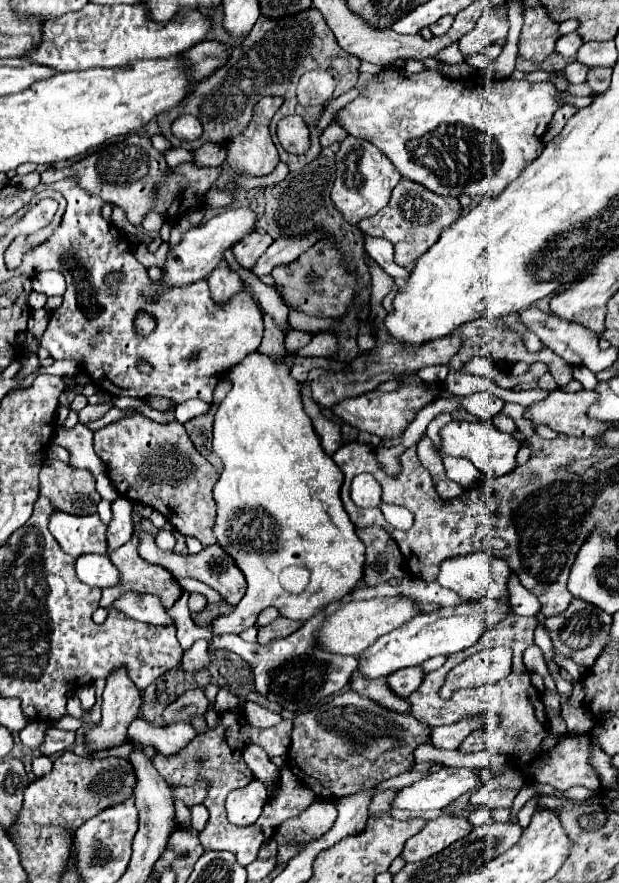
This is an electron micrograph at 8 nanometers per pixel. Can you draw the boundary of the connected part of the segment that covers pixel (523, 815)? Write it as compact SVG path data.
M535 796L527 801L524 807L519 811L517 815L518 824L522 826L522 828L526 829L530 823L531 817L537 808L537 800L538 796Z

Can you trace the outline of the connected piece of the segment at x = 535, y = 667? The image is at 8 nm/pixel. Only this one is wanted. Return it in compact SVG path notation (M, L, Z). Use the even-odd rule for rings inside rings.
M532 646L530 650L526 650L524 664L526 664L526 668L530 672L536 672L536 674L540 674L544 678L544 684L546 684L548 691L557 692L555 682L552 680L550 672L548 672L548 664L544 660L544 654L542 654L542 650L538 646Z

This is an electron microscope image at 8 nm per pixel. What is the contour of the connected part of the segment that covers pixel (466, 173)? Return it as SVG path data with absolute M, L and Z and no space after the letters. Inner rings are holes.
M392 70L392 72L380 72L374 76L374 80L368 82L368 86L364 88L364 92L352 100L350 104L346 104L342 110L340 110L340 124L346 128L346 132L350 136L358 136L358 138L366 138L368 142L372 142L376 148L380 148L390 160L392 164L400 170L402 176L426 186L428 190L436 192L436 194L442 194L442 196L452 196L452 198L460 198L464 194L468 196L484 196L484 198L492 198L492 196L498 196L506 184L510 184L526 164L530 164L534 158L538 158L538 148L540 148L540 142L542 142L542 136L554 116L554 112L558 110L558 102L556 102L556 88L552 82L528 82L528 80L494 80L486 74L474 74L466 80L452 80L452 78L446 78L446 76L440 76L432 70L422 70L418 74L410 74L410 72L402 72L402 70Z

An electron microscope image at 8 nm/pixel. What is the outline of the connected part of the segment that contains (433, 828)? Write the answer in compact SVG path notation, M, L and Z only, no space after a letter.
M442 816L436 820L430 820L428 826L422 828L420 834L412 836L402 850L402 858L406 862L420 862L440 850L444 850L446 846L450 846L452 842L464 838L468 832L472 832L472 824L460 816Z

